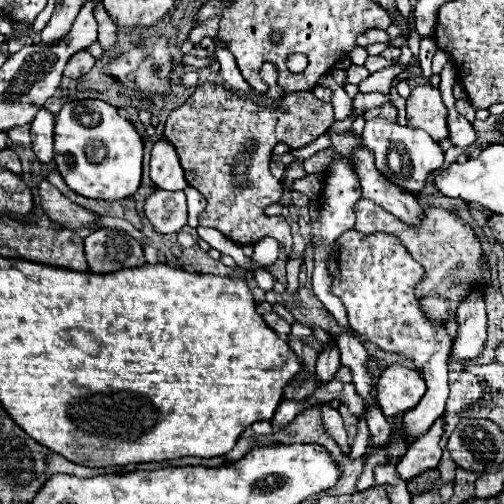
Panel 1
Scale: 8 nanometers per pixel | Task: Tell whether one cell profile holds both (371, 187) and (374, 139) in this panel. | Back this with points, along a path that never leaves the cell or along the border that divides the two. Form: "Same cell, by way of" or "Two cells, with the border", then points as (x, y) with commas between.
Two cells, with the border (360, 145), (366, 146), (366, 149), (369, 149), (374, 154), (376, 169), (389, 182), (401, 187), (403, 190), (416, 193)

